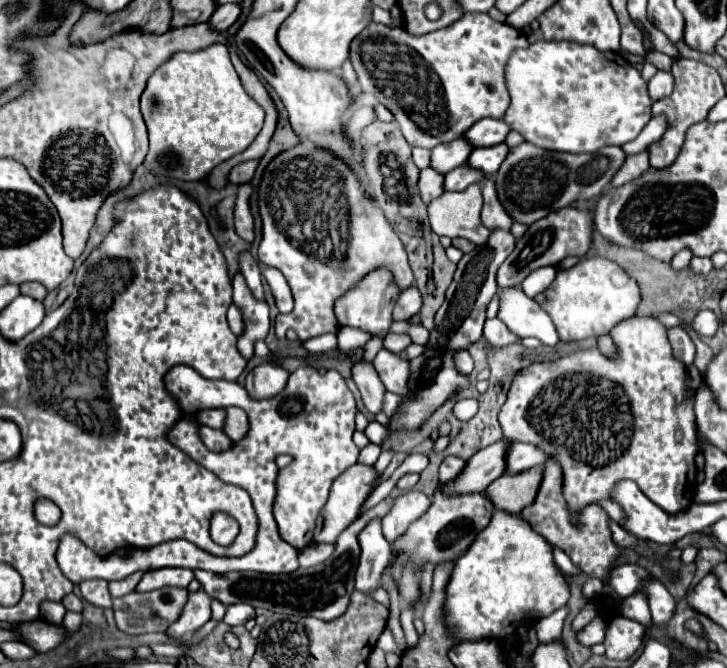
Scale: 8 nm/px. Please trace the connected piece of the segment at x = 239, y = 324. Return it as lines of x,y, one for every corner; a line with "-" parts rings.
235,304
229,306
229,310
227,310
227,320
229,320
231,330
233,330
237,336
241,336
243,330
245,330
245,326
243,326
243,312
239,310
239,306
235,306

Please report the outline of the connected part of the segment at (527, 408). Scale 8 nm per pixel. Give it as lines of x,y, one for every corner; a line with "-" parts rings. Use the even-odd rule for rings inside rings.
629,318
611,330
611,338
619,348
617,360
607,360
595,348
523,368
515,376
499,414
507,440
535,444
561,464
571,522
577,522
585,506
609,499
614,485
621,480
633,480
651,502
669,514
687,508
695,494
697,440
693,400
687,402
687,390
683,390
685,364
673,356
667,328
657,318
-
677,428
683,430
681,442
675,438

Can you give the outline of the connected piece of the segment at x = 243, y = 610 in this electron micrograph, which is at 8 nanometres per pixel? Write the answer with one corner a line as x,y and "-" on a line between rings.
235,604
235,606
227,608
227,614
225,614
223,622
229,624
229,626
241,626
241,624
245,624
251,618
255,618
255,608
253,606

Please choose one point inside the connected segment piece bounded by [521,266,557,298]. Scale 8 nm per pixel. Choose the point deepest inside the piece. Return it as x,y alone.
538,280

